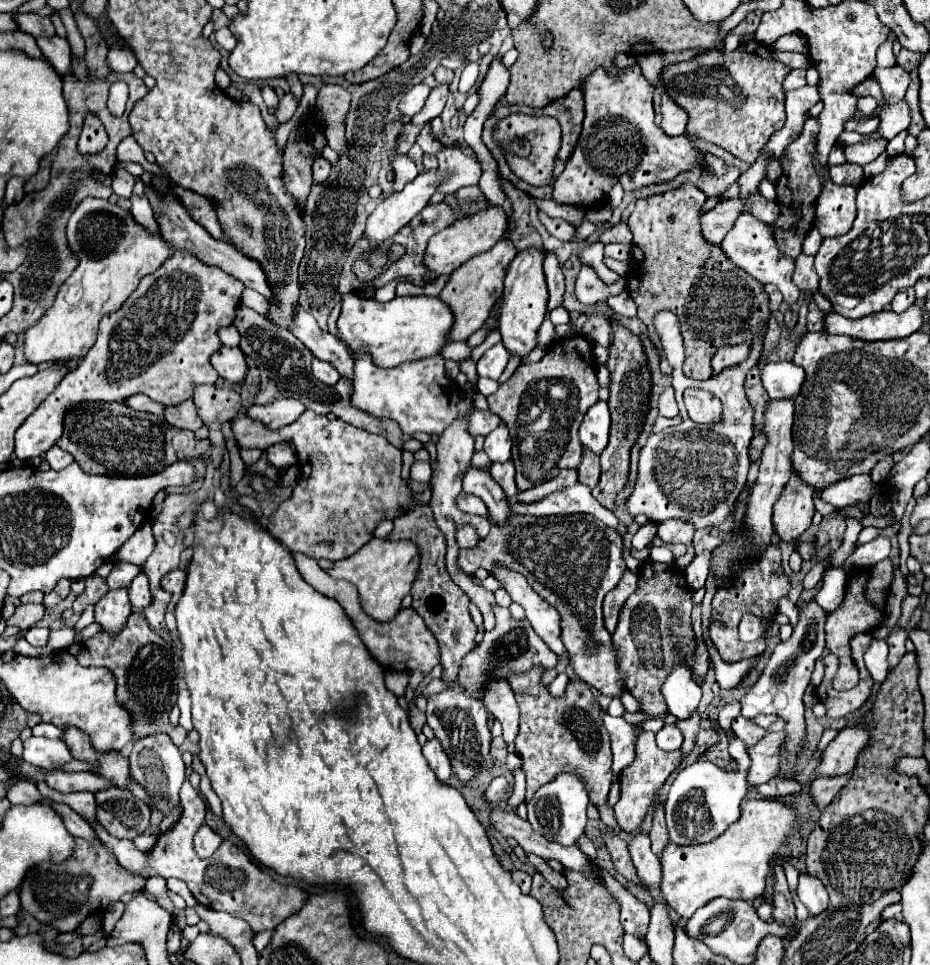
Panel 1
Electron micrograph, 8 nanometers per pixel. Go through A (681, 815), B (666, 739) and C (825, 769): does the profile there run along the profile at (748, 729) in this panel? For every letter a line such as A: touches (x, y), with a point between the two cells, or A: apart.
A: touches (742, 740)
B: apart
C: apart

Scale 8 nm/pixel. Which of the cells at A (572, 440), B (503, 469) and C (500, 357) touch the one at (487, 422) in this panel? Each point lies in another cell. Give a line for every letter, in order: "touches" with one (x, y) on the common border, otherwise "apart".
A: touches (495, 414)
B: apart
C: apart

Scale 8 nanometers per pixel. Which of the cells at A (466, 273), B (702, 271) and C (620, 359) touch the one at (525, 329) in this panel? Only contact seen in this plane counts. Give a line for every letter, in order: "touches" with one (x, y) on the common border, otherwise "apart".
A: touches (505, 275)
B: apart
C: apart

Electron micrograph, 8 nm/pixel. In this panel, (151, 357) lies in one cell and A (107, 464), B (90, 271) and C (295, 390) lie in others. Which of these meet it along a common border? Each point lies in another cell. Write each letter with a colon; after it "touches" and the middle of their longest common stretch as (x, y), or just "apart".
A: touches (82, 403)
B: touches (123, 303)
C: touches (235, 313)

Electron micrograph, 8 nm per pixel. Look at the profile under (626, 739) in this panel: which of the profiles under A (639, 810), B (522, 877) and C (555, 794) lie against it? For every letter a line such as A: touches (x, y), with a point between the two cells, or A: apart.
A: touches (635, 749)
B: apart
C: apart

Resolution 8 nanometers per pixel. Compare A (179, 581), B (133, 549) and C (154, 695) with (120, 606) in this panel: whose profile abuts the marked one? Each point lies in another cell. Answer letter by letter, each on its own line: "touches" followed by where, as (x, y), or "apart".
A: apart
B: apart
C: touches (121, 629)

